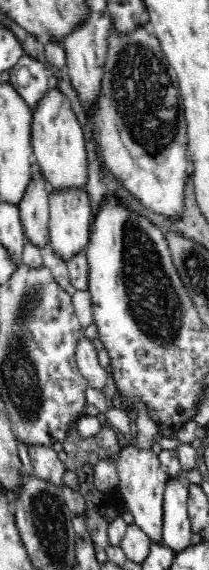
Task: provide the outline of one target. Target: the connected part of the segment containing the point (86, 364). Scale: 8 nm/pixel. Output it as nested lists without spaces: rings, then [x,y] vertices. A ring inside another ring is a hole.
[[[83,328],[80,334],[80,344],[76,348],[75,360],[80,374],[86,380],[88,388],[94,388],[94,390],[106,388],[110,372],[100,365],[97,350],[93,346],[92,341],[84,335]]]

